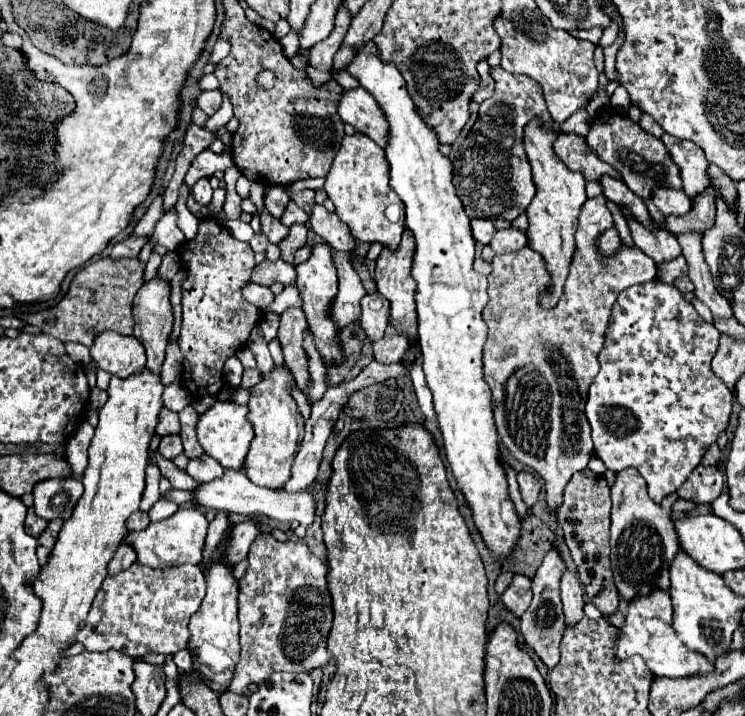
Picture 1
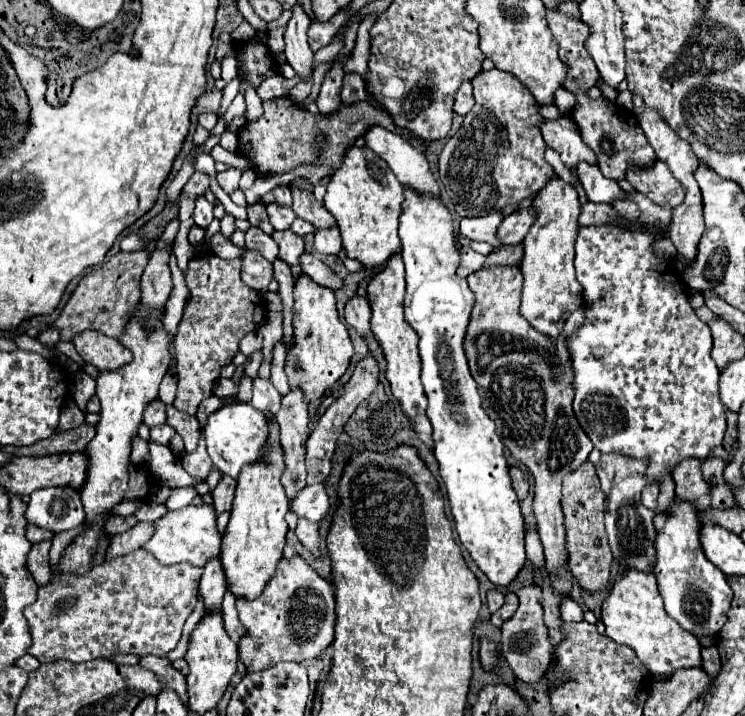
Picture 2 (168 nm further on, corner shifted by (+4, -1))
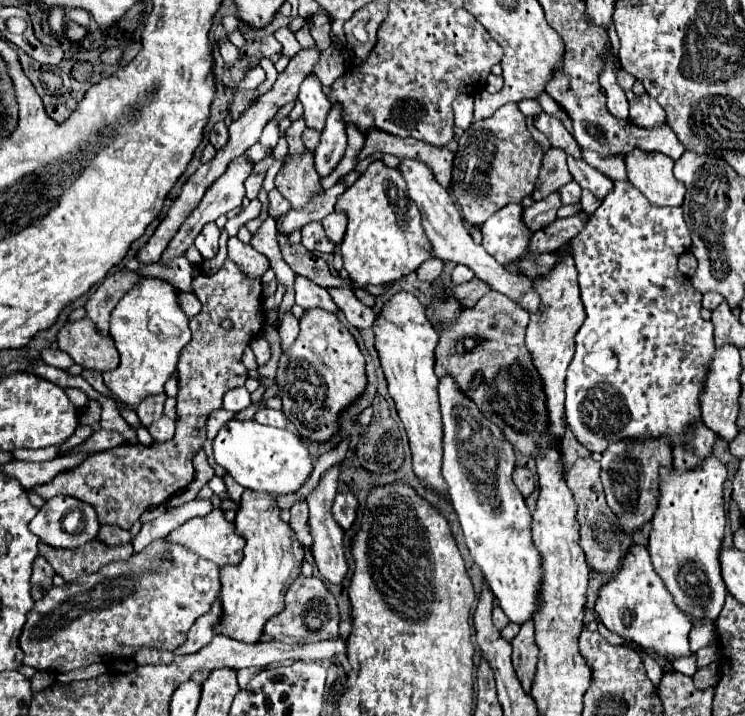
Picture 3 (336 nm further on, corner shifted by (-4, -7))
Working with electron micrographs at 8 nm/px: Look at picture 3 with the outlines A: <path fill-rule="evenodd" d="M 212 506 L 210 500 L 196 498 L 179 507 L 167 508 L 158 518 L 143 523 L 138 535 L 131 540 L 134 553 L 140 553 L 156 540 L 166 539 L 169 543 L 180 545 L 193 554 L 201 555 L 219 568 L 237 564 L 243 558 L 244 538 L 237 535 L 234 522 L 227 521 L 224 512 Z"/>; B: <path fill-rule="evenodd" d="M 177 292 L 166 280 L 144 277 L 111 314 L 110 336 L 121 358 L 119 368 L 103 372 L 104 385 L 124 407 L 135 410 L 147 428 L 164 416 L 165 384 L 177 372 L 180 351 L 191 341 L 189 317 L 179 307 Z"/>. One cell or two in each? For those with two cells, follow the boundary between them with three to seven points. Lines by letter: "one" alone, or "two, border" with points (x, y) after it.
A: two, border (212, 507), (205, 514), (189, 518), (165, 538)
B: two, border (164, 393), (160, 392), (148, 396), (135, 410)

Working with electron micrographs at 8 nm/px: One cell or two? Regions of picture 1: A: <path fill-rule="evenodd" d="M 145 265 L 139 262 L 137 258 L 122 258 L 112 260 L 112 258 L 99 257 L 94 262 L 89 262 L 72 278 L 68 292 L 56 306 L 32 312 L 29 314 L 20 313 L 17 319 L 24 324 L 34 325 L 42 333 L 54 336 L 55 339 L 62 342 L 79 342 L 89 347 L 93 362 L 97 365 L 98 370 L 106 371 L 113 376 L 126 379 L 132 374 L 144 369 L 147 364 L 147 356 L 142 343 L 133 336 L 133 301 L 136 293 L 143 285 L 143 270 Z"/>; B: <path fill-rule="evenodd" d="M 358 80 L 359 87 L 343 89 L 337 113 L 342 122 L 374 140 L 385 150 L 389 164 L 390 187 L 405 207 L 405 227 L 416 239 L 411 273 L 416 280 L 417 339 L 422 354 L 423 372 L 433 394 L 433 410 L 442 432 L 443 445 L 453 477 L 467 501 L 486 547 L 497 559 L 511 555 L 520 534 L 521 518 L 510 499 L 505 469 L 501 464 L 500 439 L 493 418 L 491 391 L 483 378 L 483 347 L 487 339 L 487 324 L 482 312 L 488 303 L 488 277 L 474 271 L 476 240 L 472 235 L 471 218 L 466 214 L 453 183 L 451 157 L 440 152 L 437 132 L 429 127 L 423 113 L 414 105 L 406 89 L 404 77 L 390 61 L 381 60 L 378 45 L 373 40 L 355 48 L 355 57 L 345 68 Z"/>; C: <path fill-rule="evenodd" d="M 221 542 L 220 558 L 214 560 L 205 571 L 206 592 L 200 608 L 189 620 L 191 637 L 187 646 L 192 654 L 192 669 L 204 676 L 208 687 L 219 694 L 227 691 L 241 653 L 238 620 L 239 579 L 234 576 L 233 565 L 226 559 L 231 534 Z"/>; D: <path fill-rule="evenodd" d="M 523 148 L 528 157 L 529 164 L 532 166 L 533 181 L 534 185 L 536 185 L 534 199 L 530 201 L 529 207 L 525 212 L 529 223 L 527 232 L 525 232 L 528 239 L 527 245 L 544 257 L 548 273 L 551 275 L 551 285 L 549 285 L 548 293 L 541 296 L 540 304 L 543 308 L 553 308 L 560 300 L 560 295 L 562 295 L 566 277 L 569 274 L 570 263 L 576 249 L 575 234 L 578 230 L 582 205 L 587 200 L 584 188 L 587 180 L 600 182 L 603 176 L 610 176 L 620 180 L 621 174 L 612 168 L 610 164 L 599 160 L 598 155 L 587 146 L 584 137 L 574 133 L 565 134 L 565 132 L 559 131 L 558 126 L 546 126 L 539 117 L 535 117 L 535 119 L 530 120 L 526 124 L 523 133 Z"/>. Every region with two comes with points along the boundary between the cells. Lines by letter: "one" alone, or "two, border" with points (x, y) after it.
A: two, border (132, 335), (124, 335), (113, 330), (104, 330), (93, 340), (91, 347)
B: two, border (359, 87), (362, 86), (375, 99), (387, 121), (386, 143), (383, 148)
C: one
D: two, border (559, 131), (552, 144), (555, 153), (567, 167), (577, 171), (586, 181)

